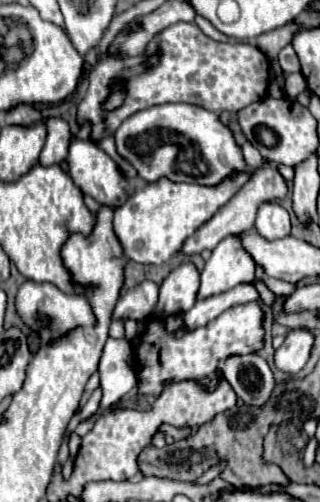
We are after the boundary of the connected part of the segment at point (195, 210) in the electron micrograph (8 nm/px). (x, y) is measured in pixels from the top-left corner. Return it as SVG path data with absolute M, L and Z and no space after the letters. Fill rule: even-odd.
M233 172L217 186L201 186L189 182L171 182L161 178L157 182L137 188L119 208L115 208L115 232L125 248L125 256L141 264L163 264L179 252L185 238L199 226L211 220L251 178L249 172Z

